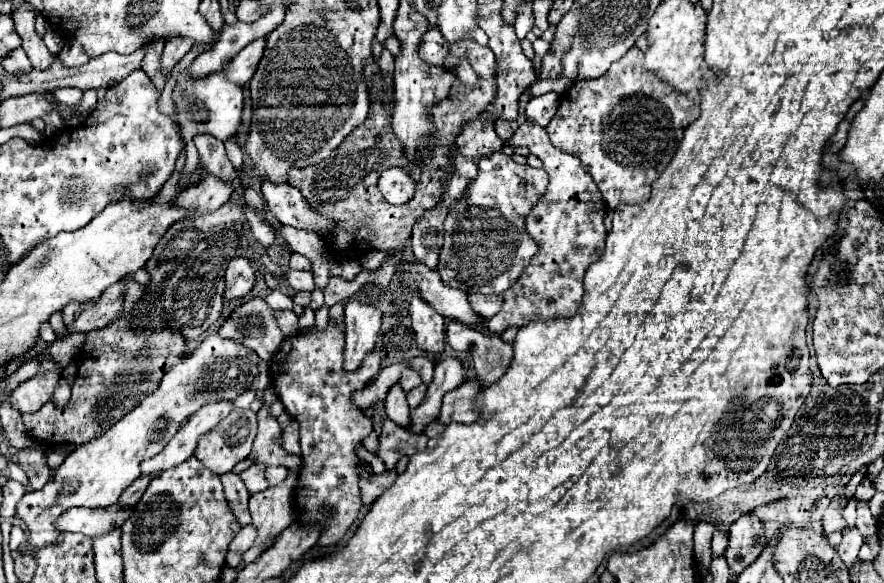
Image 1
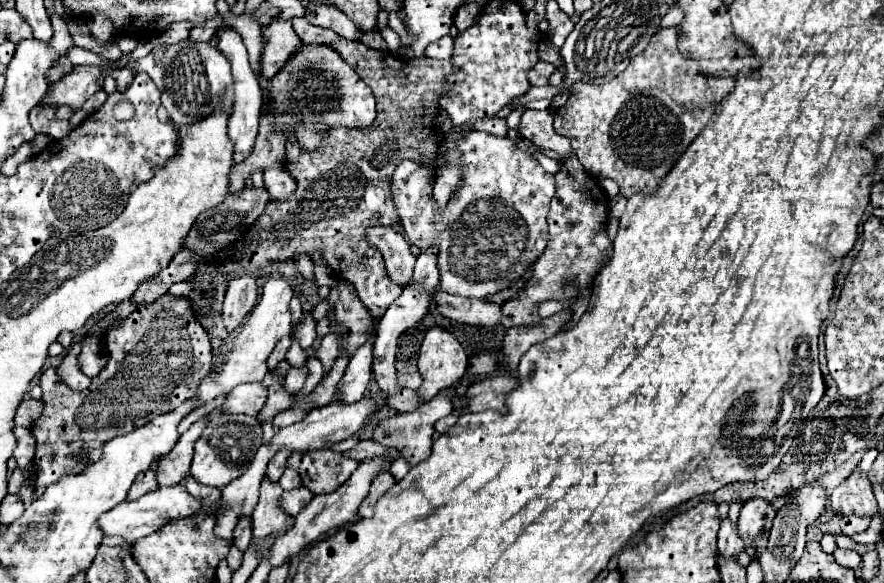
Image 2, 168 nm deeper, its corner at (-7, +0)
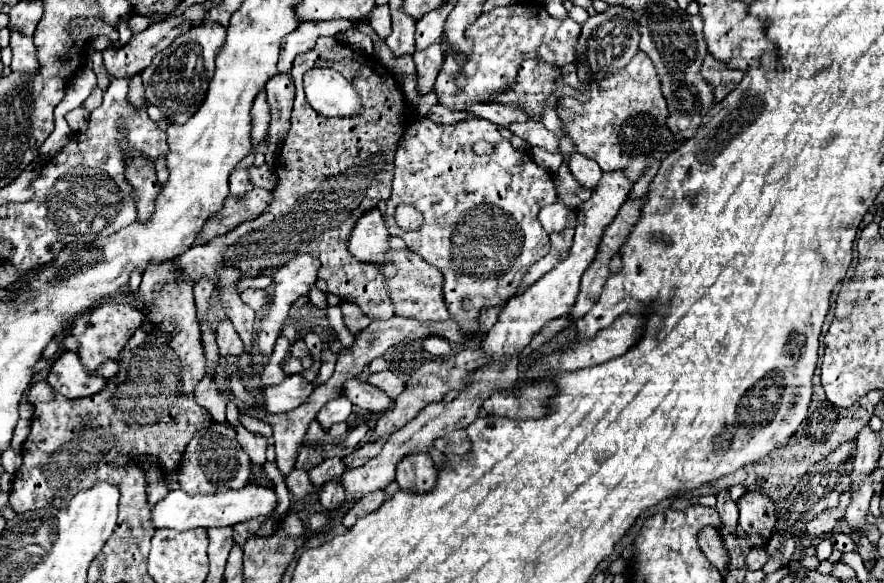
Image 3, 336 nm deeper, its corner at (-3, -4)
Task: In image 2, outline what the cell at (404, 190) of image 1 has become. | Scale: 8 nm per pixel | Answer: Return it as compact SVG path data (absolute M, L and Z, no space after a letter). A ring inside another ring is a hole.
M471 130L459 142L459 150L463 154L463 164L467 164L467 170L463 172L463 180L457 186L455 194L451 196L443 214L435 214L431 210L433 208L431 190L433 190L437 160L431 166L403 160L391 176L391 192L403 230L415 246L423 248L423 236L437 236L439 272L441 272L439 288L447 294L457 294L467 298L487 298L491 294L511 288L515 280L525 276L527 266L531 266L543 254L547 244L545 218L549 212L549 202L555 194L555 178L553 174L547 174L541 168L535 156L527 156L525 152L521 152L517 144L509 138L499 138L487 132Z

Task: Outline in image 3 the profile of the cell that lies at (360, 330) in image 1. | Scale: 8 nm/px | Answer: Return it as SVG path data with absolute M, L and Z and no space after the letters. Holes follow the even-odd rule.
M339 396L335 400L329 400L317 414L317 422L321 424L321 428L327 432L333 424L337 422L345 422L347 416L351 414L351 402L345 396Z

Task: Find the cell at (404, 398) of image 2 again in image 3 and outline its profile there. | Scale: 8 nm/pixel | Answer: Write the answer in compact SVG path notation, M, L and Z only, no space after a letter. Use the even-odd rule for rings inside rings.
M351 378L343 384L343 394L347 394L347 398L351 398L351 402L363 410L369 412L385 412L387 408L393 406L393 400L383 394L379 388L361 382L359 378Z

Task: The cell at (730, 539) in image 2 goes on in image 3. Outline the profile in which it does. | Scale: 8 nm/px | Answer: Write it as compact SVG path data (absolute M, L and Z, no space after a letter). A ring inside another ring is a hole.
M721 490L717 496L717 512L719 512L719 516L721 516L721 524L723 524L723 528L727 528L727 530L735 530L737 528L737 504L731 500L731 496L729 496L729 490Z

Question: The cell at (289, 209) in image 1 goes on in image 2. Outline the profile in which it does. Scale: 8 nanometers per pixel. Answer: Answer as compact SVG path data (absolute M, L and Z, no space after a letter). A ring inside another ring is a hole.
M271 168L263 172L265 190L271 194L271 200L287 200L295 192L295 180L287 174L285 168Z

